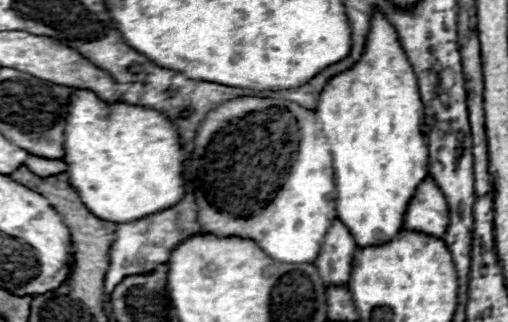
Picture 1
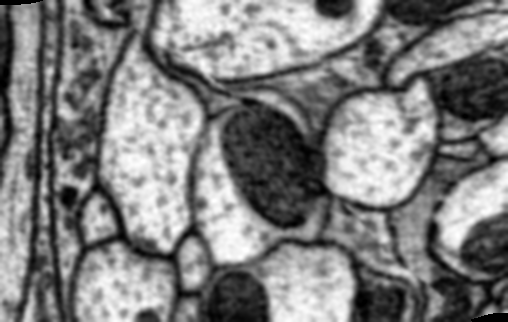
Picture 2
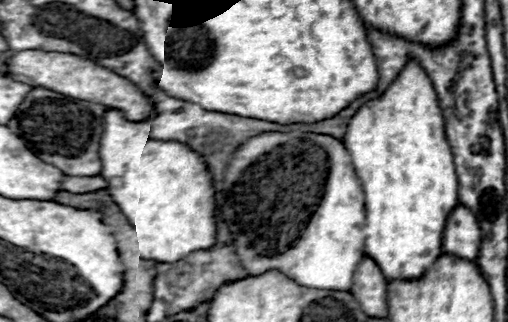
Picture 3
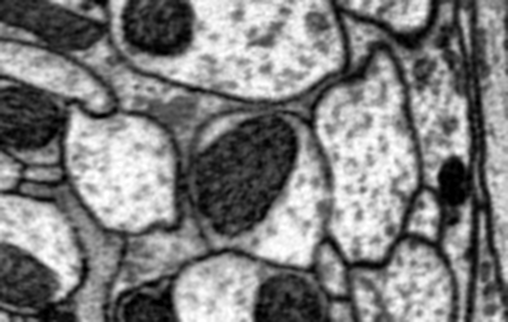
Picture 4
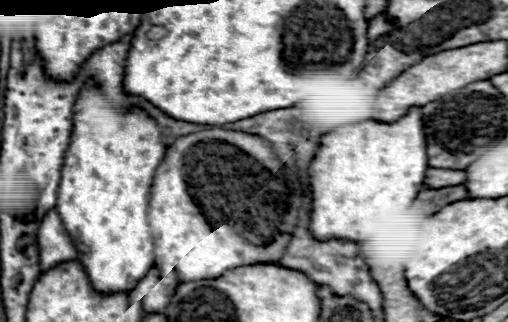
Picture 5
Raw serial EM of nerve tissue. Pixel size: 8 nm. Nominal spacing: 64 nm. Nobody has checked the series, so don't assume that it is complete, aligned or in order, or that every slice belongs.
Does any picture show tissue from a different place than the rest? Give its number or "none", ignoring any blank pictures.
none

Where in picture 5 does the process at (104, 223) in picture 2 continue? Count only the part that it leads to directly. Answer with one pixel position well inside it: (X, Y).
(56, 247)

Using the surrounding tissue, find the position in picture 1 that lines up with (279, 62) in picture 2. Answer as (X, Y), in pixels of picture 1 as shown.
(226, 78)

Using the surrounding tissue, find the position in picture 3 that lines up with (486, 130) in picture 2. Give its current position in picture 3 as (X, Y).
(49, 164)

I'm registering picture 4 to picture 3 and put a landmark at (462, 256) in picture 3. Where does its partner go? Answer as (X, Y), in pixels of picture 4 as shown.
(421, 234)

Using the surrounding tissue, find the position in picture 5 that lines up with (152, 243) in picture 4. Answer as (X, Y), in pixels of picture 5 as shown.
(341, 246)

